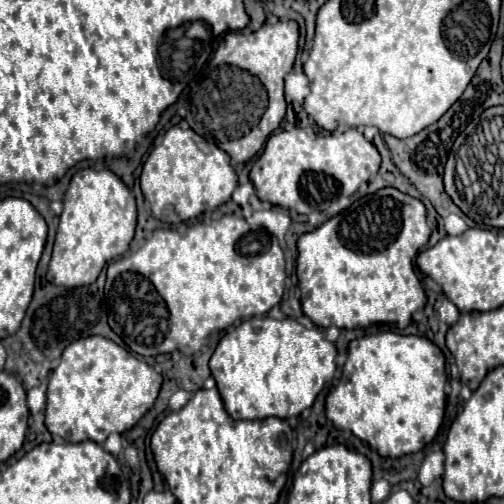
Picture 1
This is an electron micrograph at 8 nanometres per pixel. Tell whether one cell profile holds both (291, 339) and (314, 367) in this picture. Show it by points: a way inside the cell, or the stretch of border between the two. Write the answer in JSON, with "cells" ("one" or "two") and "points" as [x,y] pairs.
{"cells":"one","points":[[307,353]]}

